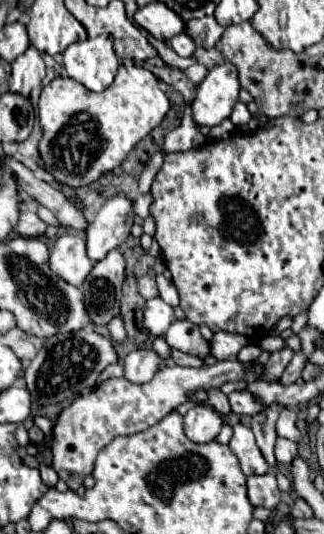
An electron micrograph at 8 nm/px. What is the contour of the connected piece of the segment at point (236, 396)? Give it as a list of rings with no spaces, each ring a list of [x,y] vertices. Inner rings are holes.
[[[233,391],[229,395],[229,403],[231,403],[233,413],[237,413],[237,415],[257,415],[267,409],[261,401],[257,401],[257,397],[253,397],[251,393],[245,393],[245,391]]]

